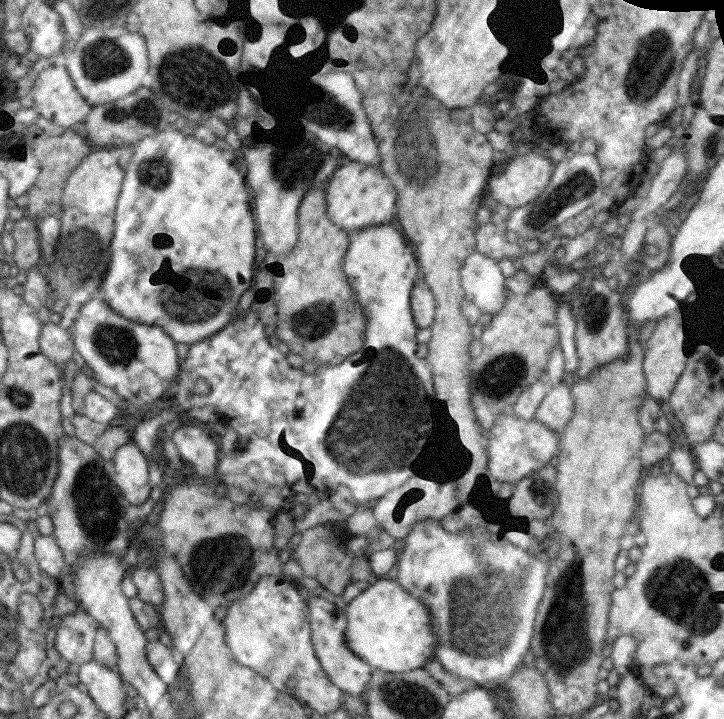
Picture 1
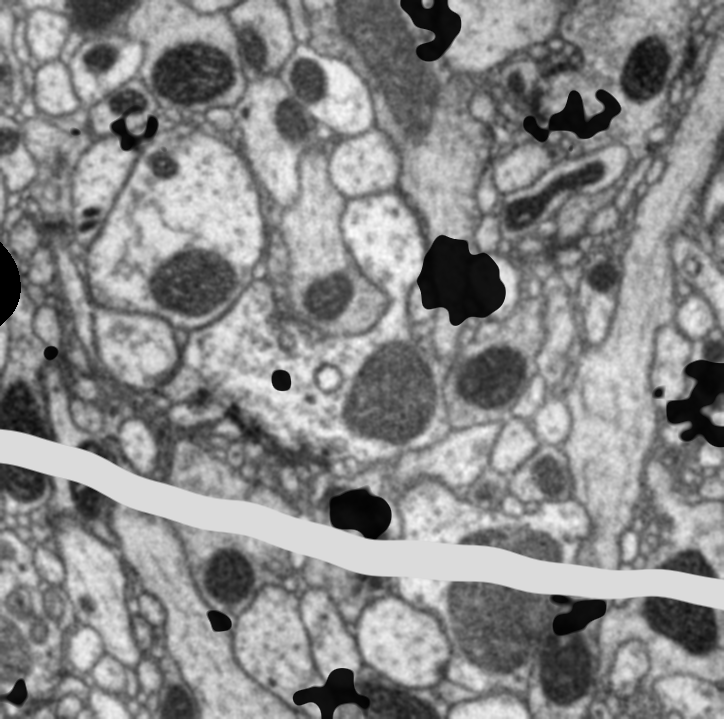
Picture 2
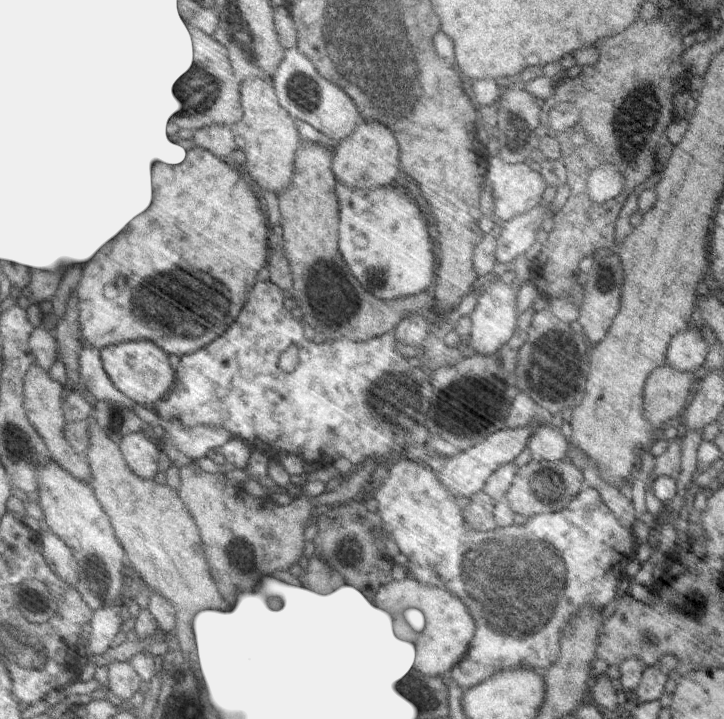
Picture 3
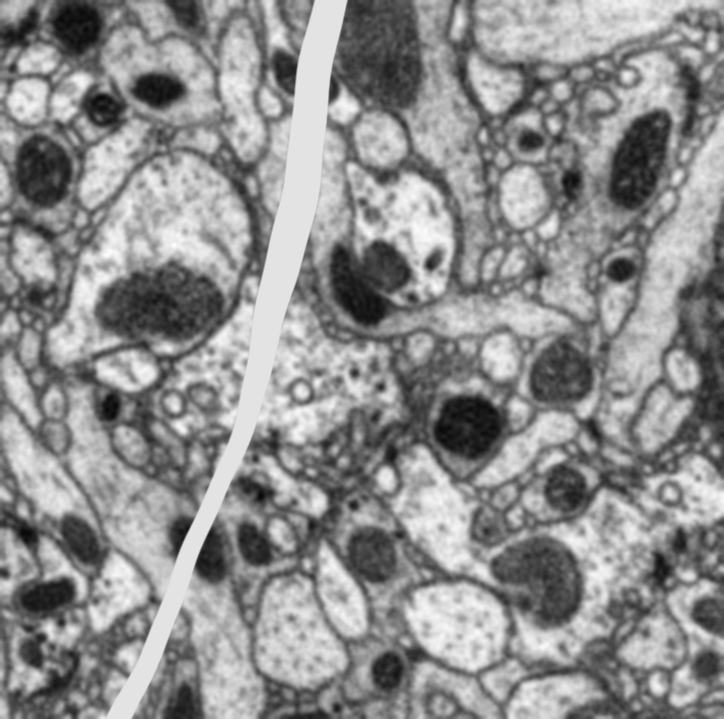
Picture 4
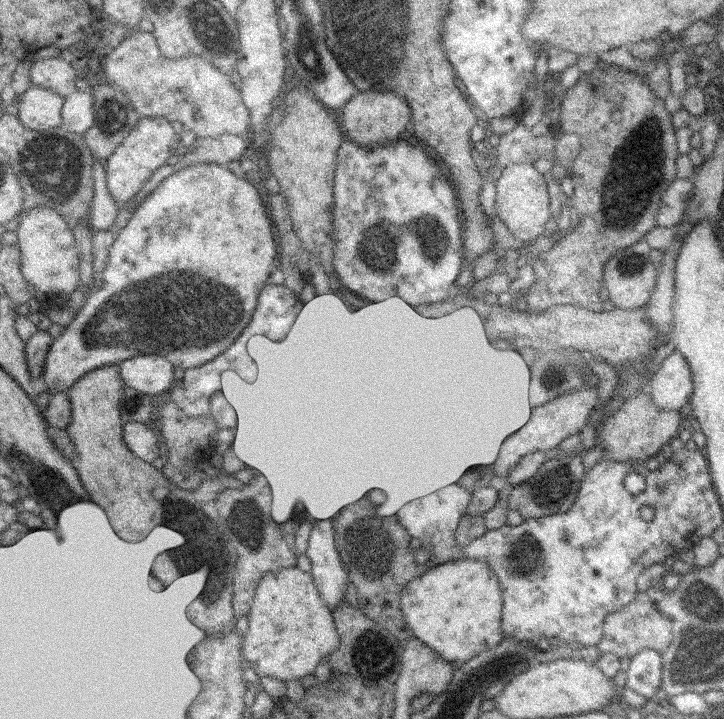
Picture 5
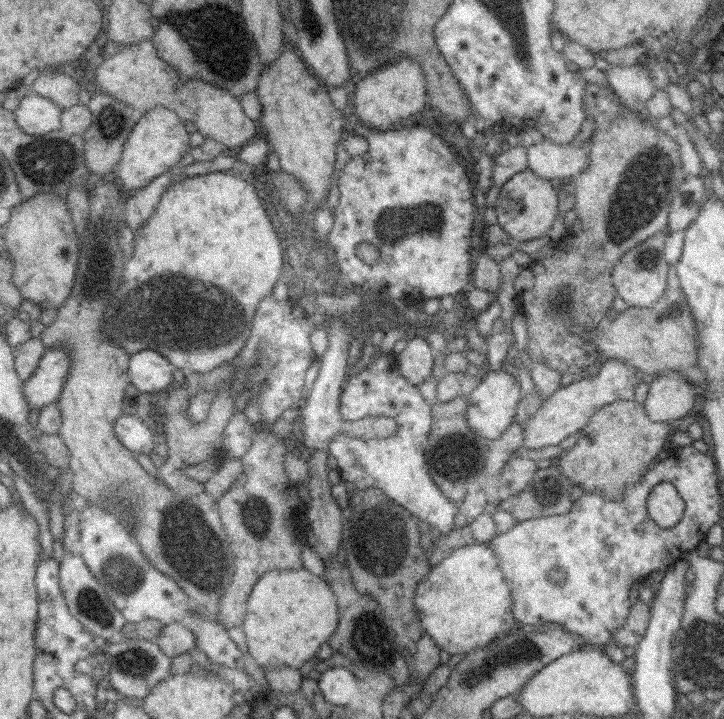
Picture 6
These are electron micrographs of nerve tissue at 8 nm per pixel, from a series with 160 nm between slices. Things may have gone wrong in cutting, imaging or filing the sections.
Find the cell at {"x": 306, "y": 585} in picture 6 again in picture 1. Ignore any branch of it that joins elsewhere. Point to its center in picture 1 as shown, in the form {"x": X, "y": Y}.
{"x": 269, "y": 631}

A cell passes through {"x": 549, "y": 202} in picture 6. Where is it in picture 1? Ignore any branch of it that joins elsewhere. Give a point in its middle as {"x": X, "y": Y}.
{"x": 528, "y": 176}

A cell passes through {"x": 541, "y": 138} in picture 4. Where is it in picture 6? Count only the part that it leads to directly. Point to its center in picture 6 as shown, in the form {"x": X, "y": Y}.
{"x": 505, "y": 164}

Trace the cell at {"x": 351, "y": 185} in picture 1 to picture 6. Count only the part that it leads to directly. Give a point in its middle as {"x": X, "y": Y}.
{"x": 382, "y": 100}

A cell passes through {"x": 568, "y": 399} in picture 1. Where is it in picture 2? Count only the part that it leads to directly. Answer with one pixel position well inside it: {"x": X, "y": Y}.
{"x": 552, "y": 425}

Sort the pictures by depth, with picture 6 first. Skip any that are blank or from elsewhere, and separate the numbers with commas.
6, 5, 4, 3, 2, 1

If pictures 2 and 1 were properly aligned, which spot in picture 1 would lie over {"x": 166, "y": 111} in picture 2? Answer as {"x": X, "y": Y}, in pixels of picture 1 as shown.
{"x": 164, "y": 123}

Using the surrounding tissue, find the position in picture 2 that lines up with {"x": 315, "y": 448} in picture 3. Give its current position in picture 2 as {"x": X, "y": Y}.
{"x": 319, "y": 429}

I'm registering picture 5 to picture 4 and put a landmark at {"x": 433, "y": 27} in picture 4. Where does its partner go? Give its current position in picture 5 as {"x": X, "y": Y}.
{"x": 426, "y": 25}

